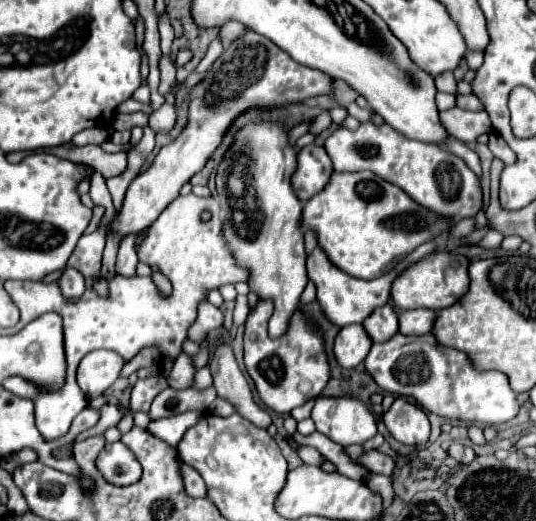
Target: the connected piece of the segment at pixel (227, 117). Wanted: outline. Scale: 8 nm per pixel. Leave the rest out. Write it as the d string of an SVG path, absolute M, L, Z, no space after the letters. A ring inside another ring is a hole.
M247 28L247 32L237 38L213 64L211 74L201 82L201 86L205 86L207 92L191 92L187 128L177 140L161 148L155 162L143 174L133 178L121 208L115 212L109 224L107 236L117 234L119 240L125 240L127 236L149 228L165 210L165 206L179 196L181 186L205 166L207 158L221 144L221 136L233 124L237 114L251 106L303 102L311 96L329 94L331 78L319 70L311 70L293 62L293 58L289 58L289 54L285 54L271 40Z

